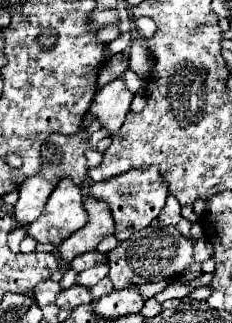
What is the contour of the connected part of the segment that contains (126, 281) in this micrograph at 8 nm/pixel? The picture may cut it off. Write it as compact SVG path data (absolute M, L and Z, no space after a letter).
M146 227L136 231L128 241L118 243L110 253L110 273L114 289L124 289L140 283L158 283L162 279L178 279L180 273L194 261L194 241L182 237L176 227Z

